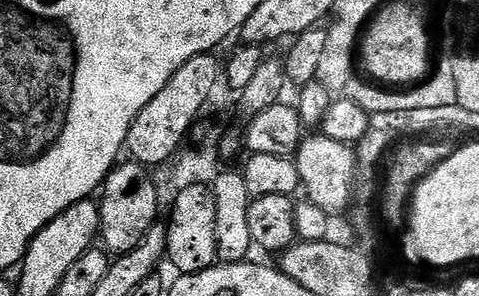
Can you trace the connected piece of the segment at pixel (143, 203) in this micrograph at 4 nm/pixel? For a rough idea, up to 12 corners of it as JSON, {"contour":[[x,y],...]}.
{"contour":[[120,161],[98,200],[101,243],[137,249],[160,218],[152,172]]}

